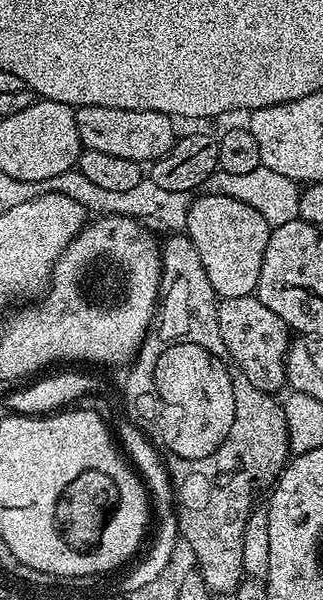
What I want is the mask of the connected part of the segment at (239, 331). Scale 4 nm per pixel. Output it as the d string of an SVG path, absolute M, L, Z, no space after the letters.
M256 294L247 297L231 297L221 299L217 304L219 317L219 333L223 337L223 345L227 345L227 353L233 359L233 364L255 385L255 389L277 393L285 382L285 355L289 351L291 332L285 322L263 301L257 299Z

